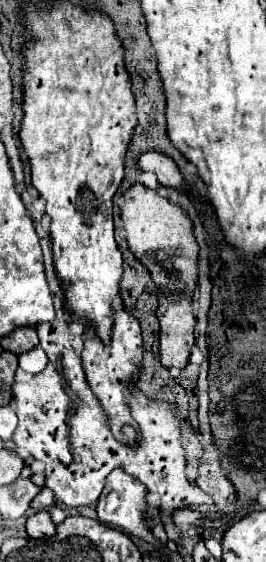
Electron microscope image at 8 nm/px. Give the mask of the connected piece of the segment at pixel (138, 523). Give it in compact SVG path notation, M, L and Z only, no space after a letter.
M114 468L110 472L110 476L106 478L106 486L102 490L102 496L98 498L98 520L108 524L108 526L116 526L120 530L126 530L154 546L162 546L158 544L158 540L152 536L152 532L146 526L146 486L140 480L134 480L134 476L130 476L128 472L124 472L122 468Z

